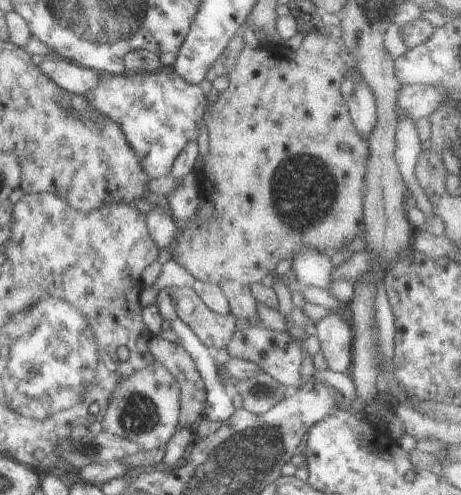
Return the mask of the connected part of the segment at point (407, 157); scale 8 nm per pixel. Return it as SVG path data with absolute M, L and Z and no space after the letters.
M407 119L397 120L394 150L396 169L405 191L411 194L415 201L416 210L422 213L425 224L435 213L432 212L429 200L414 176L414 167L420 154L421 144L412 122Z

